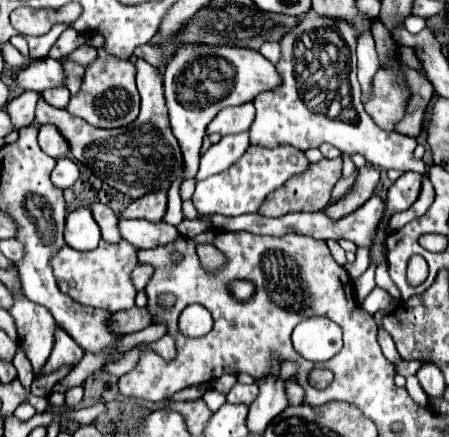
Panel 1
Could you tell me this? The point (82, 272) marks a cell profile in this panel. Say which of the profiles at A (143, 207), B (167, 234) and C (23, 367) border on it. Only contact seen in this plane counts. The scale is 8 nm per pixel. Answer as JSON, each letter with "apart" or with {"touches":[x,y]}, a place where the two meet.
{"A":"apart","B":{"touches":[130,243]},"C":"apart"}

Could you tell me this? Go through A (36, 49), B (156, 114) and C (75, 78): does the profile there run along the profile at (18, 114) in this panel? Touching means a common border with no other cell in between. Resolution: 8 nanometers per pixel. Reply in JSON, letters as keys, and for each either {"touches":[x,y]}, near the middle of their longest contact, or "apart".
{"A":"apart","B":{"touches":[35,108]},"C":"apart"}

